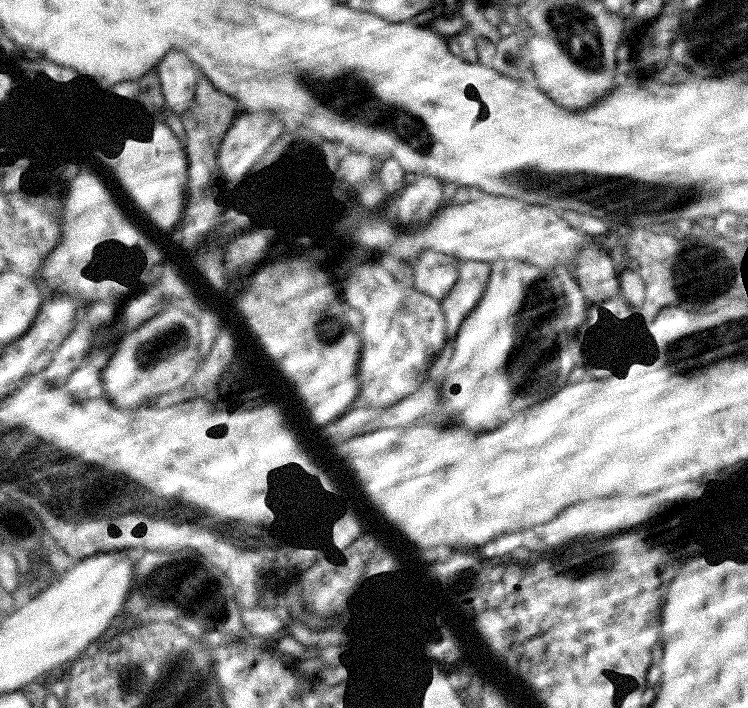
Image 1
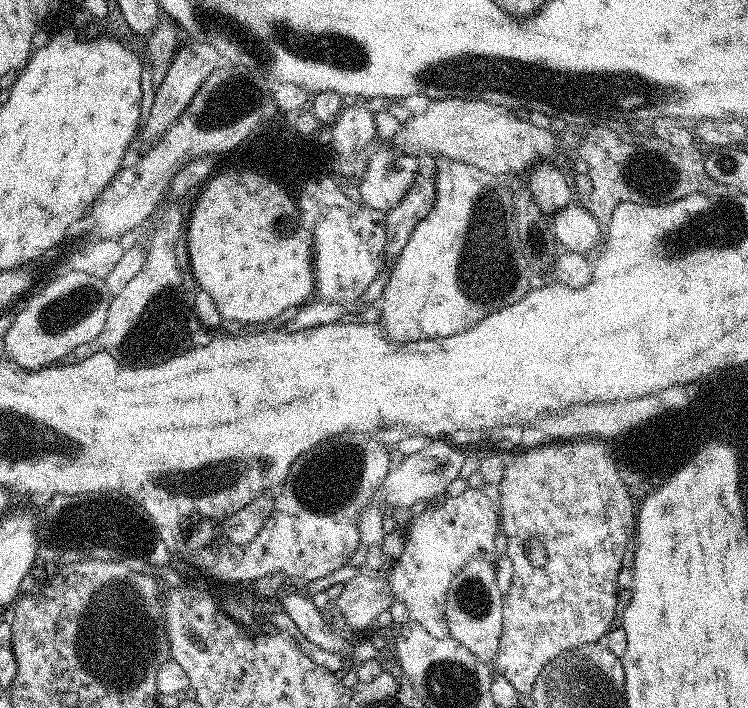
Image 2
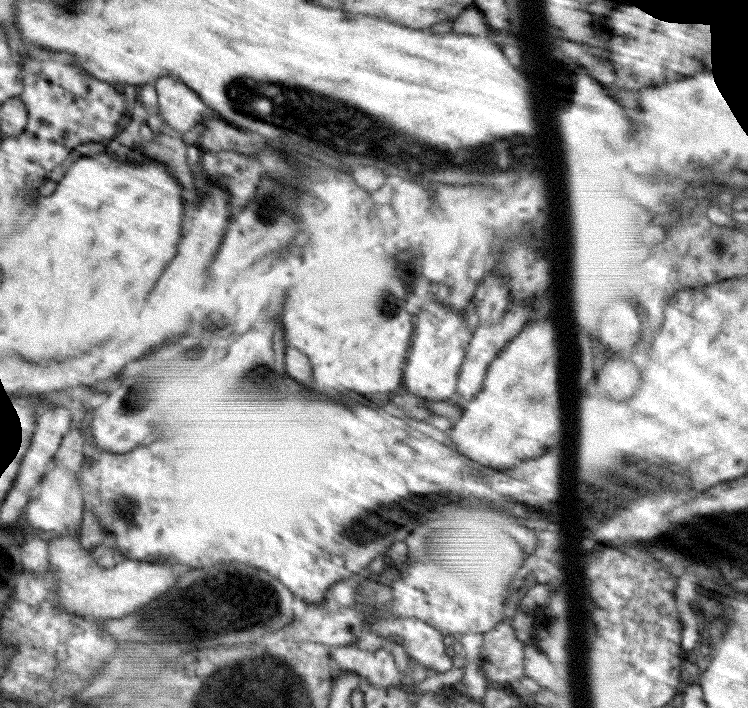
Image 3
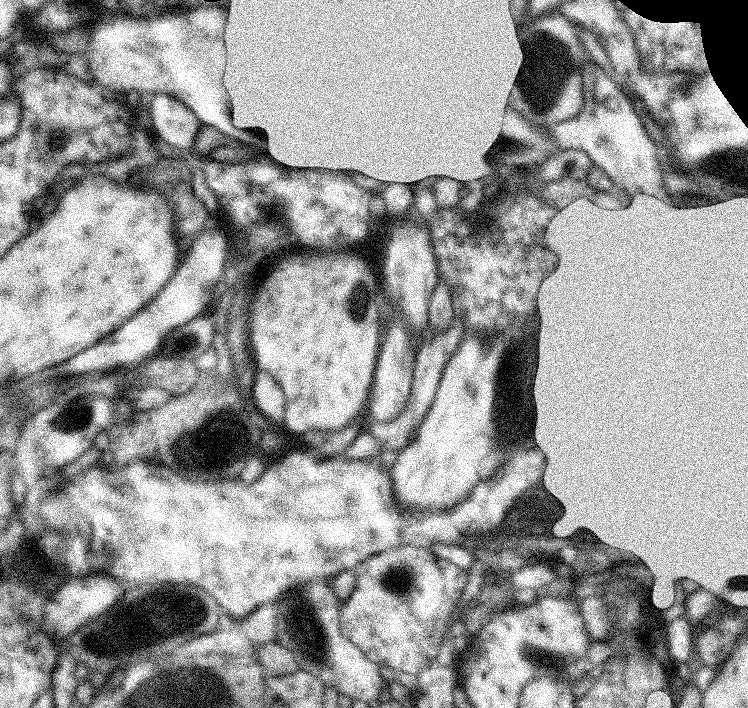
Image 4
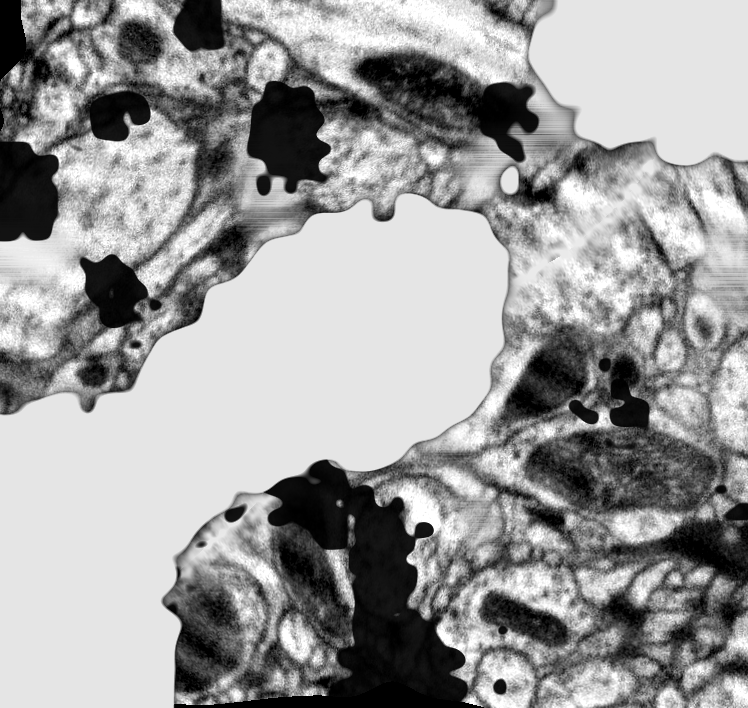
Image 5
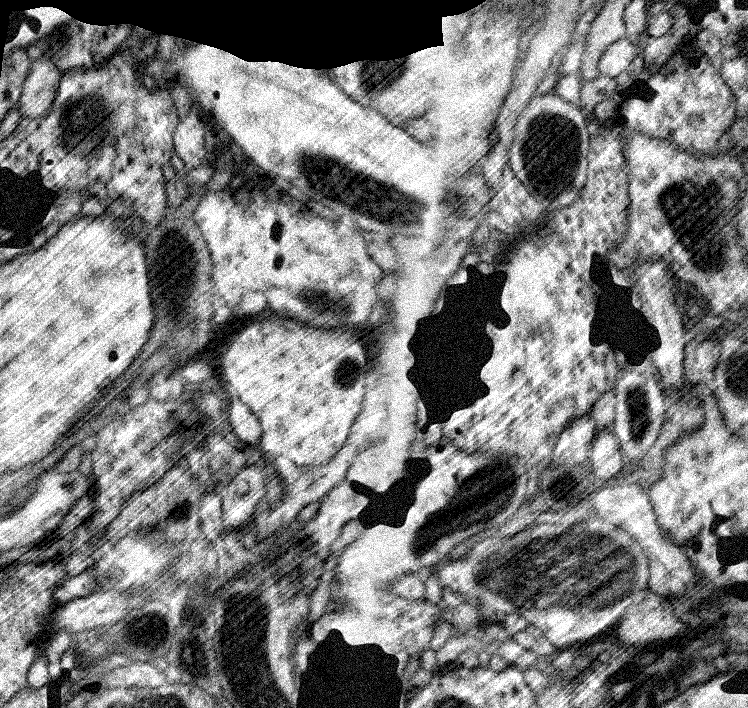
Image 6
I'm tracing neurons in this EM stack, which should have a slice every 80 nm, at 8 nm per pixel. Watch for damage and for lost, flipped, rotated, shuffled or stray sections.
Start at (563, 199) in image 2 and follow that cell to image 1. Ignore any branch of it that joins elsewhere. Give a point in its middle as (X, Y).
(595, 273)

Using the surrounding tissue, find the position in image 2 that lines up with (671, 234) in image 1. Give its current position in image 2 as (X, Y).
(610, 132)

